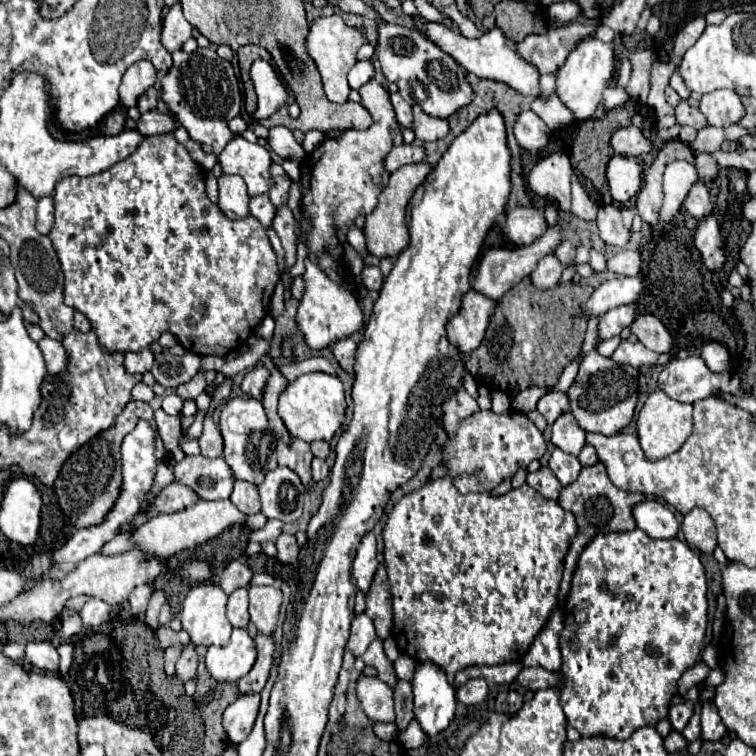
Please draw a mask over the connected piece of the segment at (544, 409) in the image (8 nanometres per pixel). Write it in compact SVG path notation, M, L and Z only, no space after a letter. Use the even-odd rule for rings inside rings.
M546 393L544 397L540 397L536 411L542 413L546 417L548 423L554 423L554 419L558 419L558 415L562 415L562 411L568 411L568 399L566 393Z

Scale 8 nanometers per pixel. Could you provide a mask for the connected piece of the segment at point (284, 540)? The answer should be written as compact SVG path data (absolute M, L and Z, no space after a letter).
M282 533L278 537L278 541L276 541L276 549L278 549L278 559L282 563L294 563L296 557L298 557L300 546L296 543L296 537L294 535Z

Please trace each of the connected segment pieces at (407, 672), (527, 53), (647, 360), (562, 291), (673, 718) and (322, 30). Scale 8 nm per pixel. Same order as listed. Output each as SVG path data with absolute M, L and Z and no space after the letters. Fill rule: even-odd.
M402 653L400 659L398 659L398 663L394 663L396 675L398 675L400 679L406 679L406 681L412 681L414 667L416 667L416 663L414 663L414 661L410 659L410 655L406 655L406 653Z
M570 23L560 29L550 27L548 33L528 35L512 47L524 61L534 65L540 75L556 73L564 65L570 51L574 51L582 39L592 37L598 27L598 23Z
M622 341L620 347L614 351L612 359L620 365L632 365L632 367L642 367L642 365L652 365L658 359L656 351L646 349L640 341L638 343L630 343L630 341Z
M524 277L516 287L512 287L494 307L494 313L490 317L488 329L486 329L486 337L480 343L480 347L476 351L472 351L472 355L466 361L466 369L472 375L488 375L492 379L492 387L504 391L504 393L518 393L526 387L532 385L540 385L540 387L552 387L556 385L558 377L562 375L564 367L568 365L568 361L574 359L574 355L580 353L582 349L582 341L584 341L584 333L586 333L586 317L576 317L582 309L582 303L592 295L594 287L590 285L576 285L576 283L562 283L556 285L552 289L538 289L534 287L530 277ZM528 343L534 345L536 349L530 351L530 357L522 353L522 345Z
M698 689L686 691L684 697L686 697L686 701L684 701L684 703L678 703L678 705L672 705L670 715L668 715L670 725L672 725L674 731L682 731L682 729L686 727L688 719L692 717L692 713L694 713L694 703L696 703L696 699L698 699Z
M334 13L330 17L320 17L312 23L310 27L310 33L306 37L306 49L310 53L310 57L316 61L318 65L318 71L322 75L322 83L324 83L324 93L330 101L334 103L344 103L348 99L348 93L350 93L350 87L348 87L348 81L346 81L346 75L348 71L352 69L352 65L358 61L356 59L356 53L358 49L366 43L366 37L364 33L360 31L360 27L350 27L344 23L344 19Z

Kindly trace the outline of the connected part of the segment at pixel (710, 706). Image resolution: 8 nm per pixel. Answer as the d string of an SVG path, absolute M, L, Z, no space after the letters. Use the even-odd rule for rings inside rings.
M706 701L702 705L702 711L700 711L700 727L702 727L702 739L706 741L718 741L722 739L722 735L728 731L726 725L722 723L716 707L714 707L714 701Z

